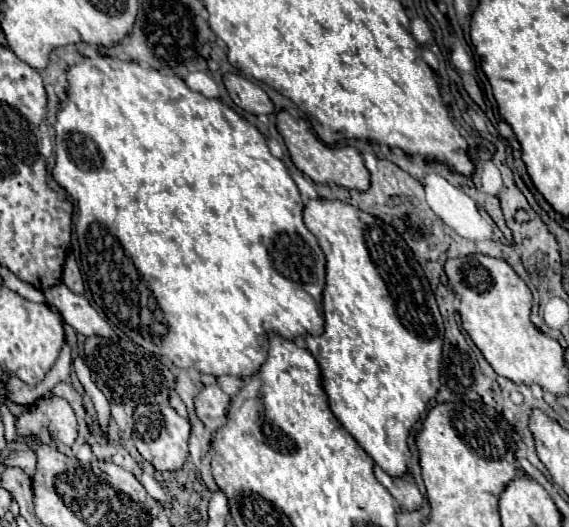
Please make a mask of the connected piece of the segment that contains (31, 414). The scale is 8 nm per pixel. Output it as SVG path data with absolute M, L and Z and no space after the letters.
M50 394L48 398L38 398L32 408L16 416L16 432L34 440L48 432L60 444L72 446L78 438L78 420L66 398Z

